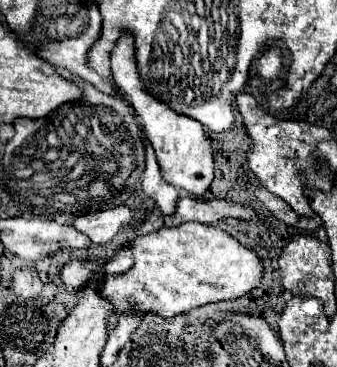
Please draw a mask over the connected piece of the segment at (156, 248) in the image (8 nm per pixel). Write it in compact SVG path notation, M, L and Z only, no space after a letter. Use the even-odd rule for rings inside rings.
M188 221L178 227L158 229L132 241L132 255L132 269L120 277L106 277L100 289L102 297L114 305L112 317L130 307L138 315L152 311L174 317L194 307L248 295L262 285L264 277L262 259L218 225Z

